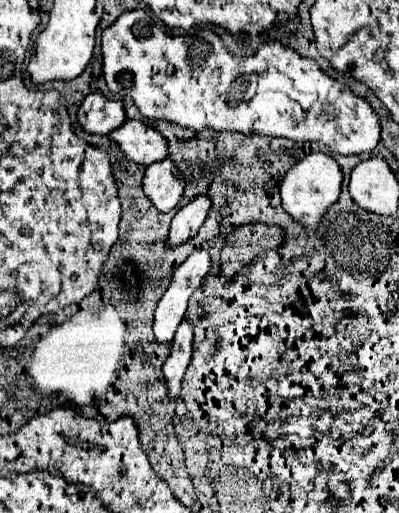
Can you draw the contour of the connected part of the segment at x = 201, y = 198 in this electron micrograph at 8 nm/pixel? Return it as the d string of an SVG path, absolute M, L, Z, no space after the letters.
M197 195L193 201L189 201L185 207L181 207L171 221L167 245L171 245L171 247L181 245L191 235L195 235L199 231L199 227L205 223L209 209L211 209L211 199L207 195Z

